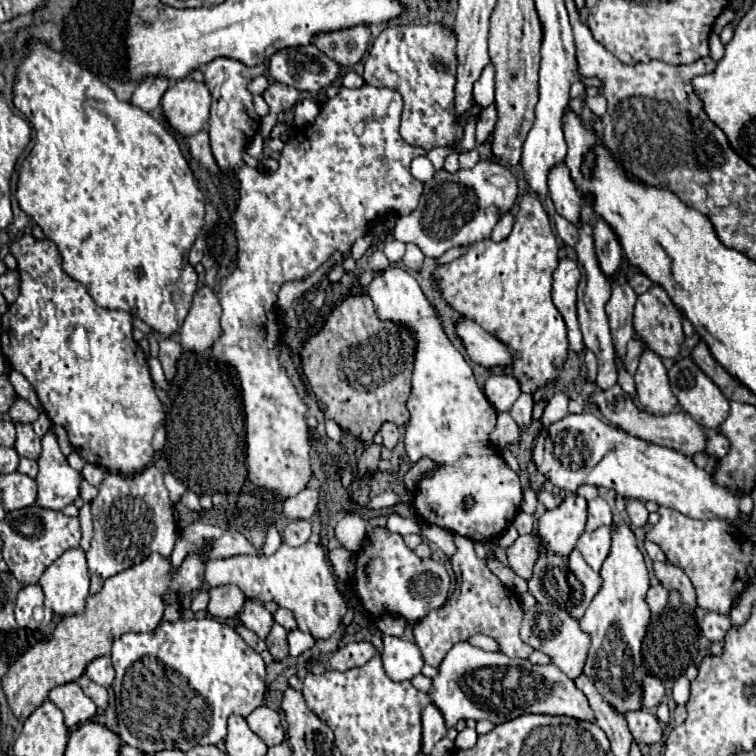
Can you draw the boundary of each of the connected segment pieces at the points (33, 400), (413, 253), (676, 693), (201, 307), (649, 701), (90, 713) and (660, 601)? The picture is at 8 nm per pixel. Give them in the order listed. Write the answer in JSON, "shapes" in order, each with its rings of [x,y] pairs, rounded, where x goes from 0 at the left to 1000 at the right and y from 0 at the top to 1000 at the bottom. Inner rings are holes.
{"shapes":[[[[16,489],[16,492],[11,495],[11,503],[13,503],[13,508],[19,511],[19,516],[21,516],[21,521],[24,521],[26,526],[37,529],[48,542],[56,542],[56,537],[53,537],[53,532],[50,532],[50,524],[48,524],[42,508],[40,508],[40,505],[26,495],[26,492]]],[[[537,323],[537,336],[534,336],[532,349],[542,357],[553,357],[558,352],[558,347],[561,347],[561,336],[556,333],[556,328],[545,325],[545,323]]],[[[906,893],[893,901],[889,911],[889,922],[897,933],[906,934],[913,921],[913,901]]],[[[270,378],[257,389],[254,407],[238,434],[238,458],[246,466],[267,468],[291,444],[291,402],[286,389]]],[[[854,894],[852,897],[852,937],[865,937],[870,934],[881,921],[881,910],[868,894]]],[[[101,902],[74,907],[66,915],[66,926],[82,939],[85,958],[93,966],[124,952],[124,947],[127,947],[127,931],[106,913],[106,907]]],[[[873,772],[862,775],[862,778],[857,780],[857,786],[854,786],[854,799],[857,799],[862,815],[876,812],[878,804],[884,802],[884,783],[878,780],[878,775],[873,775]]]]}

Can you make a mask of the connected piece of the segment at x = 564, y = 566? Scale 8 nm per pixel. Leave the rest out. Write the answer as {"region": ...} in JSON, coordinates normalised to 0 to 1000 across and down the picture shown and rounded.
{"region":[[[759,728],[749,741],[741,741],[741,735],[733,735],[733,733],[714,735],[706,749],[706,762],[698,767],[701,786],[709,791],[709,796],[749,807],[762,820],[772,815],[783,791],[794,783],[794,775],[796,775],[796,762],[775,746],[775,741],[765,728]]]}

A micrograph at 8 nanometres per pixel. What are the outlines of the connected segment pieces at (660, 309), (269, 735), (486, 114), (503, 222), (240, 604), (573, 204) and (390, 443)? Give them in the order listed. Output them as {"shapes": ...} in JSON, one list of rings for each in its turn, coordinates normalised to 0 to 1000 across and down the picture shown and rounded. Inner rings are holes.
{"shapes":[[[[865,376],[860,384],[844,392],[844,399],[839,407],[839,439],[873,474],[894,474],[899,468],[899,458],[905,452],[902,421],[876,378]]],[[[341,934],[328,950],[325,950],[331,966],[336,971],[341,971],[352,987],[362,987],[362,984],[370,984],[378,971],[373,974],[373,955],[370,955],[370,947],[368,942],[352,937],[352,934]]],[[[646,140],[638,146],[635,156],[632,156],[632,164],[630,164],[630,188],[638,190],[653,172],[653,164],[656,164],[656,140]]],[[[667,283],[667,288],[661,288],[661,294],[656,296],[656,302],[651,307],[651,317],[653,320],[664,320],[677,307],[677,296],[680,296],[677,283]]],[[[291,775],[286,780],[275,780],[278,783],[278,799],[275,799],[275,810],[283,817],[291,820],[315,820],[317,810],[323,807],[325,799],[325,786],[315,778],[315,775]]],[[[746,217],[730,225],[730,230],[725,233],[725,249],[735,280],[759,299],[770,299],[770,259],[762,251],[759,241],[754,238],[751,222]]],[[[511,558],[511,561],[505,563],[503,574],[505,574],[505,579],[508,579],[508,593],[521,595],[521,590],[526,587],[526,579],[529,579],[529,566],[526,566],[524,561]]]]}

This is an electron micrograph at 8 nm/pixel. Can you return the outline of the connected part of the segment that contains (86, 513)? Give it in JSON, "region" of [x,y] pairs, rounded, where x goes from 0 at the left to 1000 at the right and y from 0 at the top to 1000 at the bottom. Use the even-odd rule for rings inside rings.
{"region":[[[116,667],[108,669],[103,685],[106,685],[106,693],[108,693],[108,717],[106,717],[106,725],[116,728],[119,714],[122,714],[122,683],[119,683],[119,669]]]}

